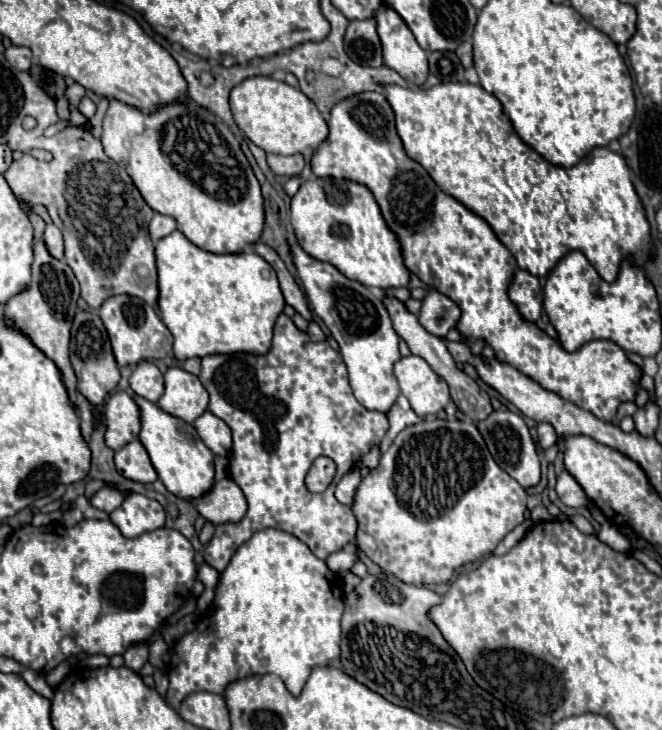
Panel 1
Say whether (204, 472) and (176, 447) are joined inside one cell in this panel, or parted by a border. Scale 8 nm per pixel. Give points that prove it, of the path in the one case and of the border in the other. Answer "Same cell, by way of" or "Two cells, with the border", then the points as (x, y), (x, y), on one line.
Same cell, by way of (189, 460)

